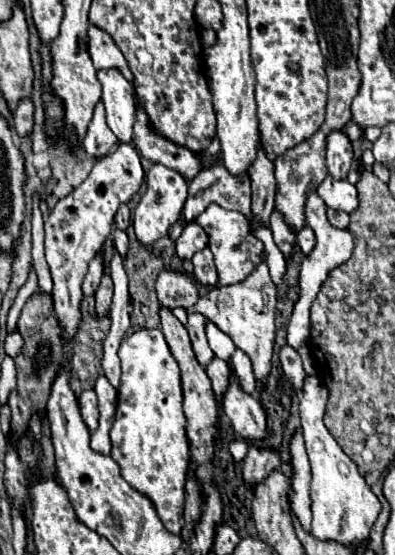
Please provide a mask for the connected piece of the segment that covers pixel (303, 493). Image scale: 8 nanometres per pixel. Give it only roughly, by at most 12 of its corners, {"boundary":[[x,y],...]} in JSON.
{"boundary":[[303,433],[289,443],[289,505],[311,533],[311,467]]}

